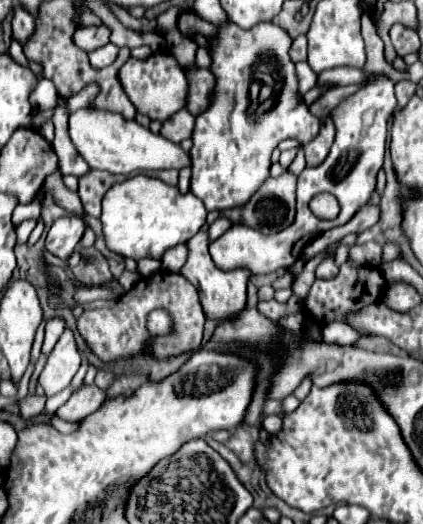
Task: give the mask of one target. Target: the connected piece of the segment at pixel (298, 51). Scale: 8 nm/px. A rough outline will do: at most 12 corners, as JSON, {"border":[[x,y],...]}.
{"border":[[306,37],[292,41],[290,59],[306,61]]}

